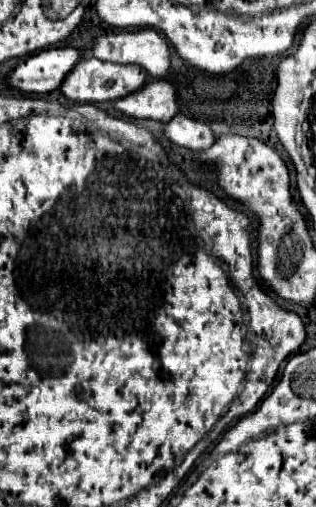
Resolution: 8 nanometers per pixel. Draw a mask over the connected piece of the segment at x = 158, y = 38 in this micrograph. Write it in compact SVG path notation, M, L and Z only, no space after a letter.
M141 28L135 32L123 30L117 34L99 36L93 44L93 54L103 62L139 64L153 78L165 78L171 72L167 38L153 28Z

